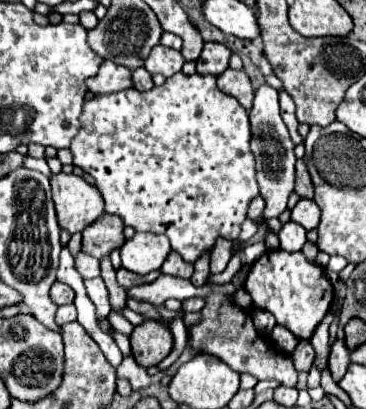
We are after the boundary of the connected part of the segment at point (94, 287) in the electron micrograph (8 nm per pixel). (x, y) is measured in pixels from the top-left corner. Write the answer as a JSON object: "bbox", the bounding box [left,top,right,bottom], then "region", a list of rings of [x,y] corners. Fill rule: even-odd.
{"bbox":[85,278,111,318],"region":[[[93,278],[93,280],[85,280],[85,288],[87,288],[87,294],[91,298],[91,302],[95,304],[97,308],[97,318],[105,318],[111,310],[109,306],[109,298],[107,298],[107,288],[103,284],[101,278]]]}

